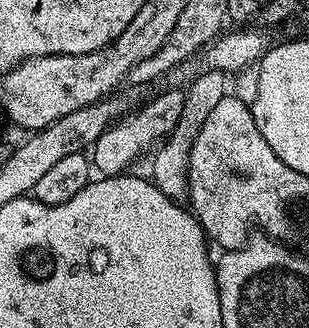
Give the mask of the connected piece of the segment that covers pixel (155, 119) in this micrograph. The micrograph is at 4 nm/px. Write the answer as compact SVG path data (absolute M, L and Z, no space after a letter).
M167 89L158 95L151 104L145 103L138 109L127 113L106 128L104 134L97 139L90 150L91 163L101 175L119 175L140 154L144 153L154 142L159 143L172 133L182 116L186 101L183 89Z

